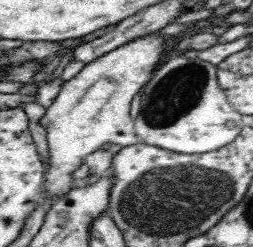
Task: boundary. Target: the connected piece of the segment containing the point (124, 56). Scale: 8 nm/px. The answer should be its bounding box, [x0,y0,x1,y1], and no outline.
[37,33,166,195]

